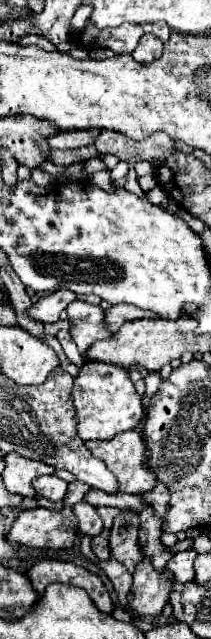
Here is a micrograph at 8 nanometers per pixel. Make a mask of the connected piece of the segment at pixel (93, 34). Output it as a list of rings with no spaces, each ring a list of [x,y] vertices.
[[[86,21],[84,29],[78,35],[74,35],[74,43],[84,51],[90,51],[94,47],[94,49],[112,49],[114,53],[124,55],[124,53],[132,53],[136,49],[138,39],[144,33],[154,33],[162,41],[168,41],[170,29],[162,21],[146,24],[124,22],[116,29],[96,29],[96,25],[92,25],[92,21]]]

